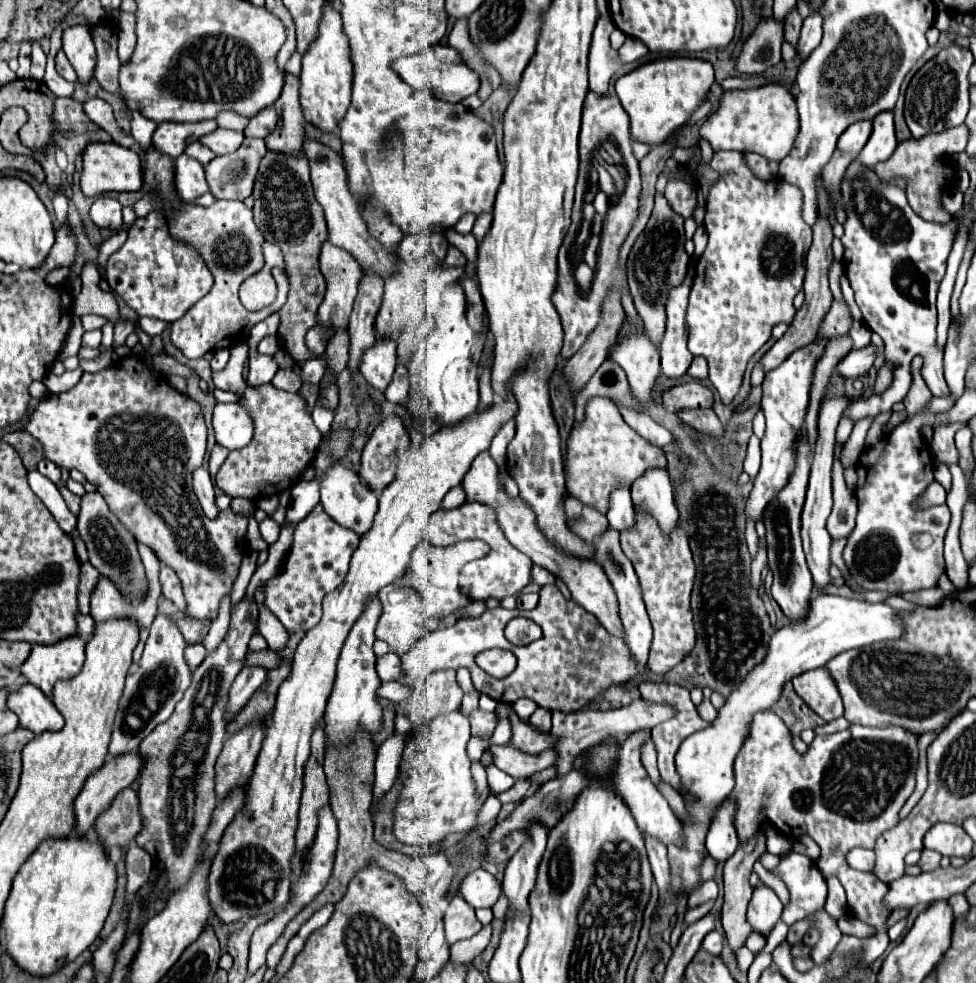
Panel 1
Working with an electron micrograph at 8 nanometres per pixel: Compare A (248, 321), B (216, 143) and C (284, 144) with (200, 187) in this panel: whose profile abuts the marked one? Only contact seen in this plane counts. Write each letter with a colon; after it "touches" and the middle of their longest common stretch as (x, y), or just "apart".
A: touches (187, 201)
B: apart
C: apart

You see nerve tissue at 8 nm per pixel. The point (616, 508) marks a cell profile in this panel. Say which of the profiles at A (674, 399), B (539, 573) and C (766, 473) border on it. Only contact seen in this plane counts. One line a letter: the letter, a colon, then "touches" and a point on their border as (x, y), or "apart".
A: apart
B: apart
C: apart

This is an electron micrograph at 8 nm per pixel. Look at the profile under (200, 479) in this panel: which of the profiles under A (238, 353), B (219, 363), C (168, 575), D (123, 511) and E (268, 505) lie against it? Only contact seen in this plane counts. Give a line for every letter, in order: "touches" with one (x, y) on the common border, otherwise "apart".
A: touches (214, 485)
B: apart
C: apart
D: touches (197, 497)
E: apart

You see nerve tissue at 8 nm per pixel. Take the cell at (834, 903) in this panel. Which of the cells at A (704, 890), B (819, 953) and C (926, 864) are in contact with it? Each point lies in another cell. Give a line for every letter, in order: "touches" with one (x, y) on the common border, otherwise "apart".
A: apart
B: touches (829, 915)
C: apart

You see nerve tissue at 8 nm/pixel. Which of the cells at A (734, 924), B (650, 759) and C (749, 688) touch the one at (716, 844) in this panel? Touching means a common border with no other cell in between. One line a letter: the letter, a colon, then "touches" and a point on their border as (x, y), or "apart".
A: touches (733, 853)
B: apart
C: touches (706, 834)

